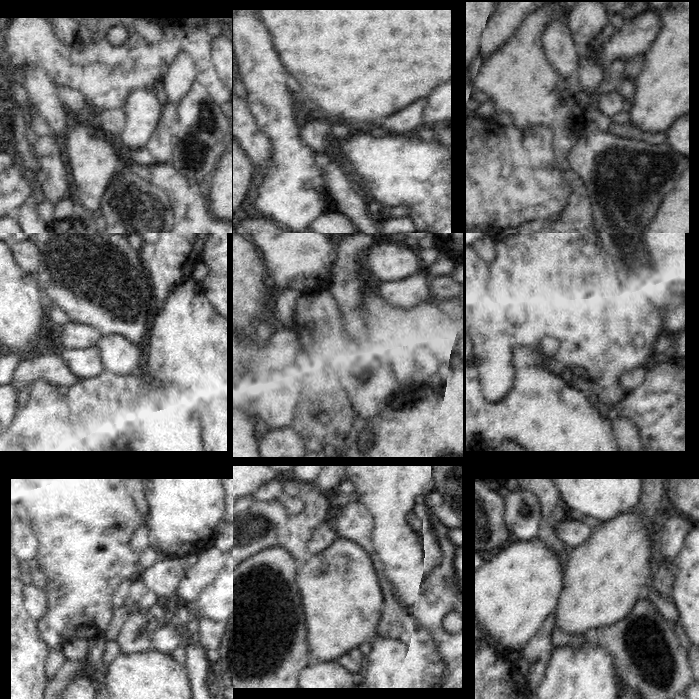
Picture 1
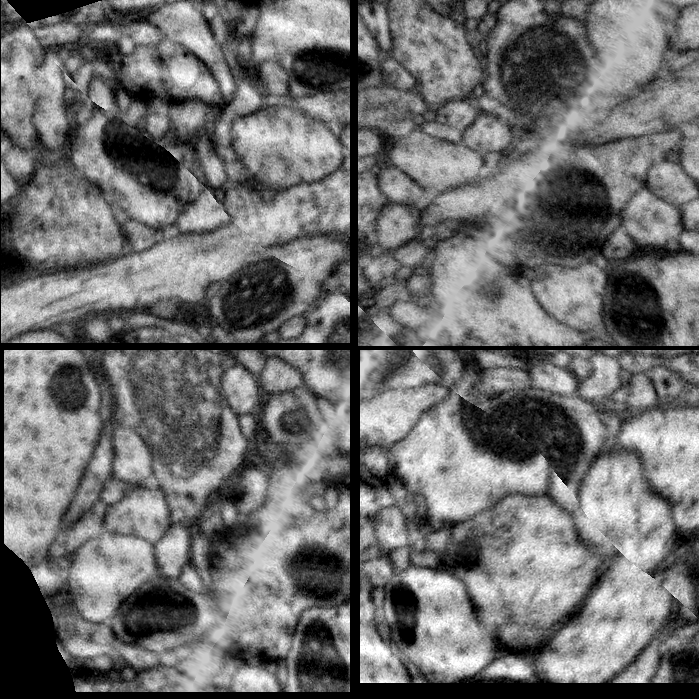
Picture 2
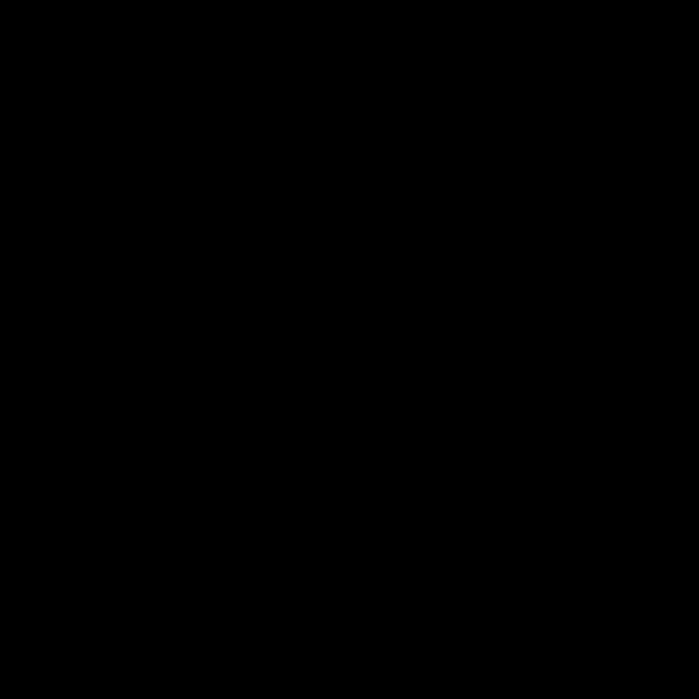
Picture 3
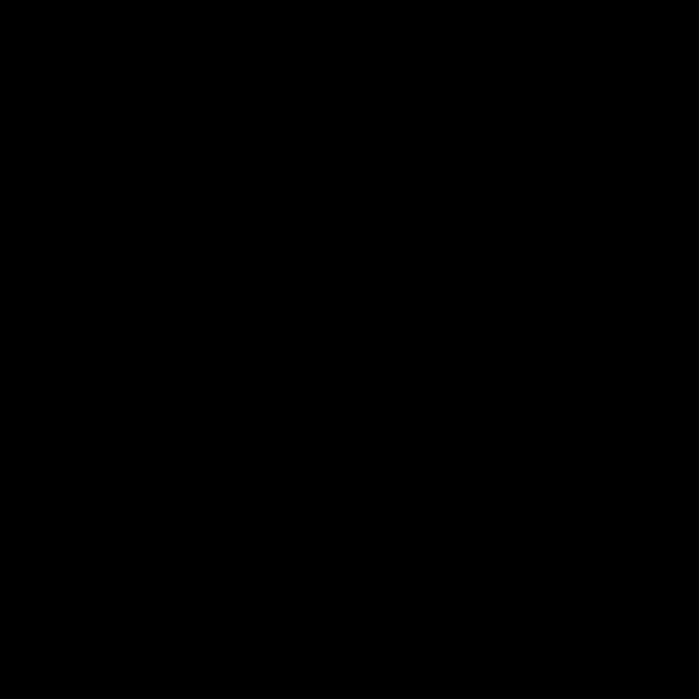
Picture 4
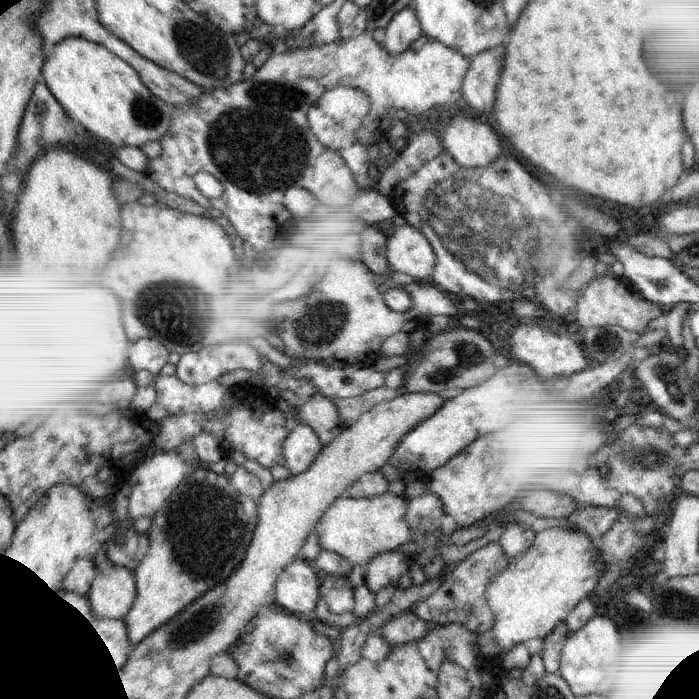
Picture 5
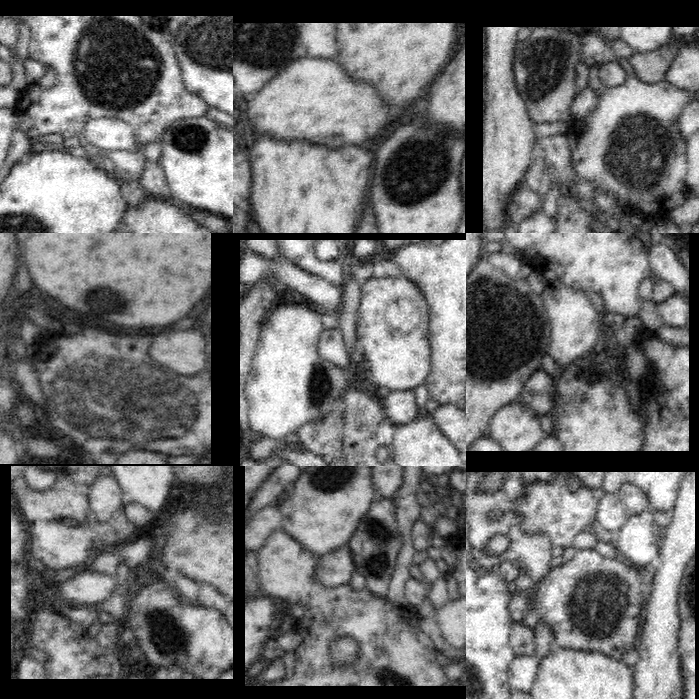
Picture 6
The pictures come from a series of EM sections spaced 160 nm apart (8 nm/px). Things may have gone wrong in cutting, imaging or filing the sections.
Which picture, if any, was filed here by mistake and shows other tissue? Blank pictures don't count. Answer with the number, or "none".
none

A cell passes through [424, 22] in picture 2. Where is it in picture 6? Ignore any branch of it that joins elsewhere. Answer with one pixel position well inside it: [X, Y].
[561, 508]

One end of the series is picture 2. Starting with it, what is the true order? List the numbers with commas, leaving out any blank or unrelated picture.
2, 6, 5, 1

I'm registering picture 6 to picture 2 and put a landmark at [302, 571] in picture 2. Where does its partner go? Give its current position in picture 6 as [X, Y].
[110, 41]

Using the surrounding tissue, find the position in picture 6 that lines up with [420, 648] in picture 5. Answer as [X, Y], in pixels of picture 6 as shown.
[537, 483]

